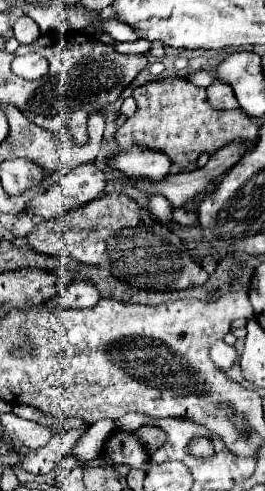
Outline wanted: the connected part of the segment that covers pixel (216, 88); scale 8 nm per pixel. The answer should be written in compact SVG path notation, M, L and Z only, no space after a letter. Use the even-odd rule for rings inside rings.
M214 82L206 90L208 90L208 102L212 104L212 108L216 108L216 110L232 110L232 108L236 110L238 108L236 96L228 84Z

